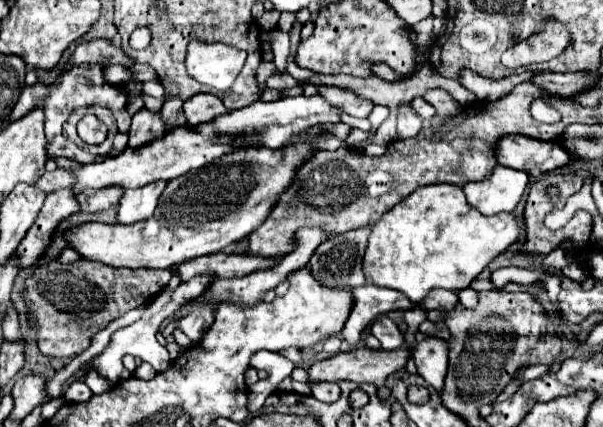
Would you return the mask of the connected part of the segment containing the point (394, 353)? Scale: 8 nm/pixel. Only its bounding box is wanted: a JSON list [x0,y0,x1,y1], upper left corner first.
[308,344,412,400]

